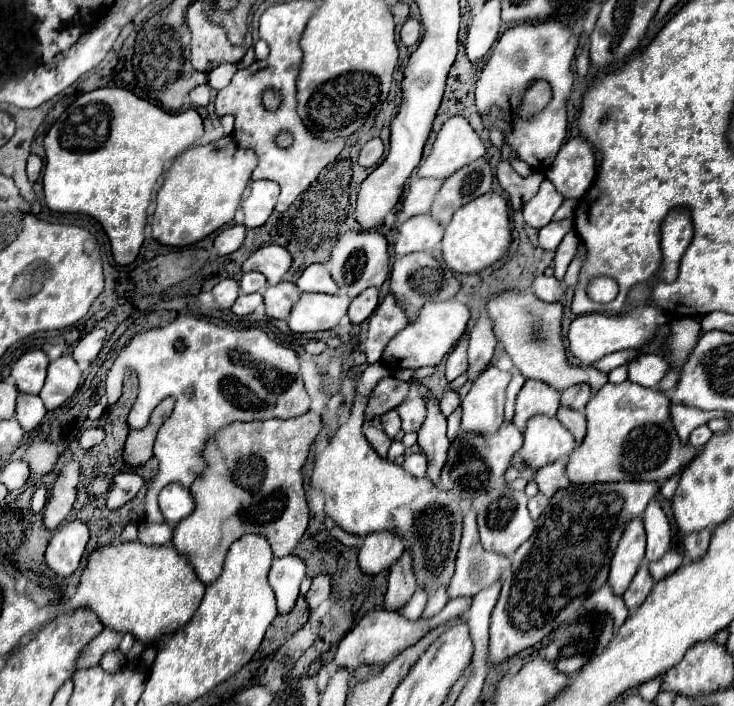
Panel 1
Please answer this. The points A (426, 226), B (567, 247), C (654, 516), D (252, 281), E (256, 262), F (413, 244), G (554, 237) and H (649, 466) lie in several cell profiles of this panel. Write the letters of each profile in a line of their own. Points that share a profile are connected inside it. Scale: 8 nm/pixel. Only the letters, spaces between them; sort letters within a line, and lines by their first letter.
A F
B
C
D
E
G
H

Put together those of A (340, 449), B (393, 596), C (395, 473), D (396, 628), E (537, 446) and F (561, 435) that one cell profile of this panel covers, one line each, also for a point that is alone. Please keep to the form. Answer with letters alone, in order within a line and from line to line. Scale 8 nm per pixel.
A C
B
D
E F

